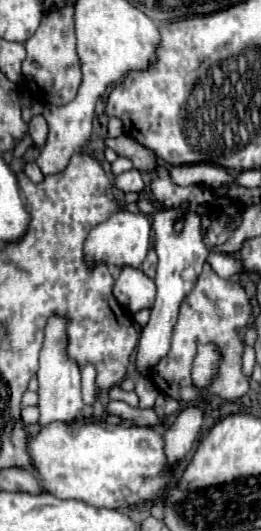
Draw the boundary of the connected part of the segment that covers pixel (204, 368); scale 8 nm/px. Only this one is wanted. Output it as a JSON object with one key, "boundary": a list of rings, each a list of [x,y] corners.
{"boundary":[[[202,345],[200,347],[198,357],[194,361],[194,367],[192,367],[192,379],[194,379],[196,387],[206,387],[212,383],[218,361],[220,361],[220,355],[216,353],[214,345]]]}

